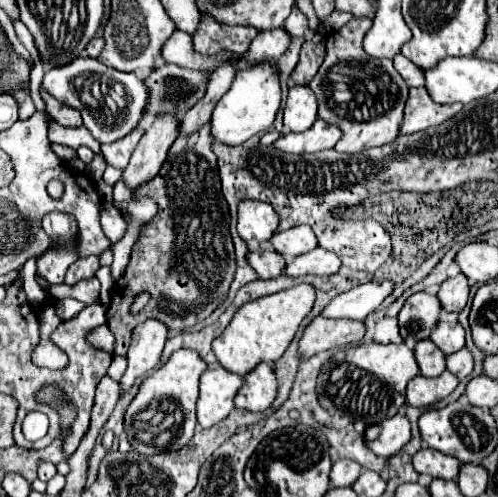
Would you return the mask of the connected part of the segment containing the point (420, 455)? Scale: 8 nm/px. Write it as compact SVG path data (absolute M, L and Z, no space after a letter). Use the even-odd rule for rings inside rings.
M421 448L413 456L413 466L421 474L429 474L433 478L443 478L443 480L455 480L459 474L459 460L453 456L447 456L439 450L431 448Z

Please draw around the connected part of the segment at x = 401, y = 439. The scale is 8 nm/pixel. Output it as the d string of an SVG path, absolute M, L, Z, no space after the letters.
M393 416L365 430L365 444L377 456L395 456L411 440L411 424L405 416Z

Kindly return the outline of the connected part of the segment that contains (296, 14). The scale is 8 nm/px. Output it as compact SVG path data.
M293 8L291 14L287 16L283 28L291 38L301 38L305 34L305 14L301 10Z

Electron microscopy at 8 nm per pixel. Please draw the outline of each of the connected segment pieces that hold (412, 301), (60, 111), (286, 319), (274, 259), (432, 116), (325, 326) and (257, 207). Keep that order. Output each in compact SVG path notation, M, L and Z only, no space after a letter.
M417 292L409 296L399 312L399 328L403 340L425 340L429 338L429 332L435 328L439 318L441 306L435 296L429 296L425 292Z
M40 87L40 93L43 99L45 99L45 104L47 110L51 112L53 119L65 127L80 127L83 125L81 113L77 112L75 108L69 108L65 104L59 104L55 98L51 98L49 93Z
M297 284L293 288L243 304L235 312L233 320L227 324L223 334L213 340L213 354L225 370L239 376L245 376L259 362L275 362L293 340L301 320L307 316L313 302L315 288L311 284Z
M273 250L249 252L247 254L247 262L257 272L257 276L263 278L263 280L279 276L283 272L283 266L285 266L283 256L279 252L273 252Z
M409 88L405 116L401 122L401 134L413 134L431 126L439 126L439 122L445 122L447 118L455 116L461 108L461 104L433 102L425 88Z
M317 316L303 330L303 336L299 340L299 356L301 356L301 360L307 360L323 350L361 342L363 334L365 334L363 322L329 320L329 318Z
M241 200L237 206L237 232L249 240L269 240L277 230L279 218L271 204L261 200Z

